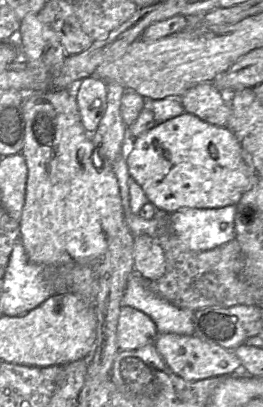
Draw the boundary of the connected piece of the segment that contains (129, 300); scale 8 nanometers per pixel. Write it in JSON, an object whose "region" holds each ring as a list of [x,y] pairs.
{"region":[[[135,272],[127,280],[122,304],[150,317],[159,334],[194,335],[195,311],[178,308],[160,298],[150,290],[148,282]]]}

